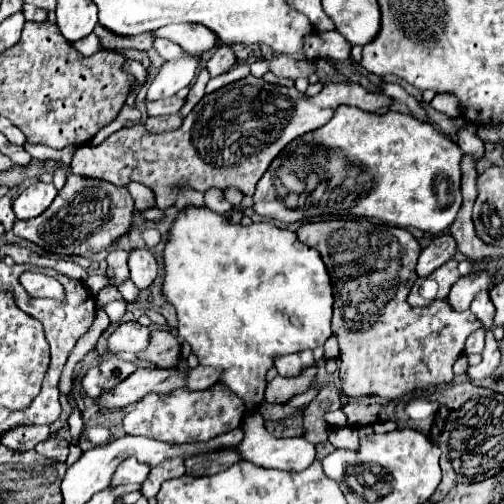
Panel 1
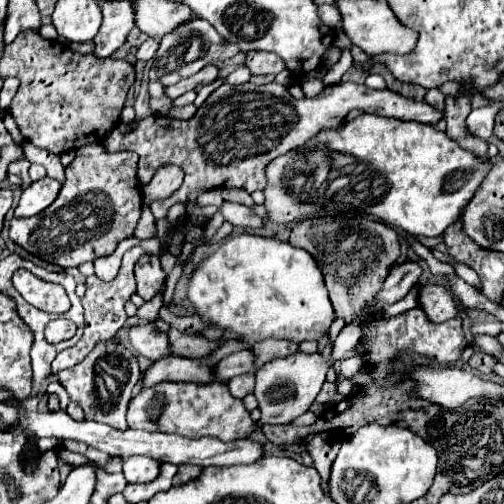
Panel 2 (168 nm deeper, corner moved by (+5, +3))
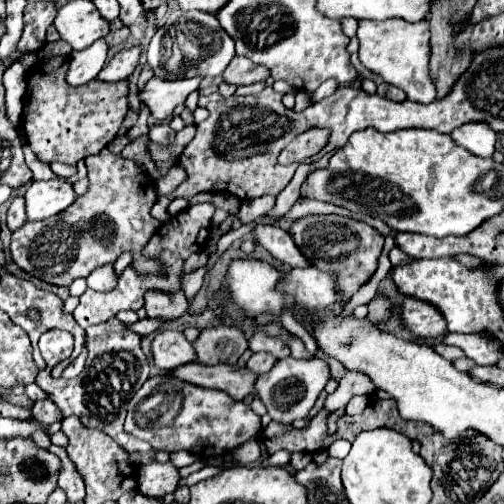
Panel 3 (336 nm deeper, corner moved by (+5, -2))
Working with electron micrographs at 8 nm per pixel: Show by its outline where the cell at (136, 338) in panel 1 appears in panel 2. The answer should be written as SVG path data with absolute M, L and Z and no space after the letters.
M144 323L144 325L136 325L130 329L130 341L132 347L148 357L150 361L158 361L166 355L170 355L170 341L168 335L158 331L158 327L154 323Z

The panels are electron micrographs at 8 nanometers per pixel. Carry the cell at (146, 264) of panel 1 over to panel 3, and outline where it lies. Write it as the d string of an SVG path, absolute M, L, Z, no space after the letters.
M148 290L144 296L144 308L146 308L146 314L152 318L174 320L184 314L184 310L188 308L188 300L182 290L178 292Z

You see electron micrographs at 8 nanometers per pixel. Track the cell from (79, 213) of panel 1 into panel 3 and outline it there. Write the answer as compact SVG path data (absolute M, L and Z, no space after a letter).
M108 148L88 156L84 162L90 180L88 192L76 196L62 214L42 222L26 222L14 230L10 242L14 262L48 284L70 286L74 278L88 276L94 268L114 262L124 250L132 250L134 266L142 274L158 274L160 264L142 258L142 248L160 226L150 216L150 208L158 198L154 180L146 178L132 160L114 156Z

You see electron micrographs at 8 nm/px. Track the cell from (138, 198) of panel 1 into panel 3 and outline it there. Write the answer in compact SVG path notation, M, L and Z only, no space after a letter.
M180 164L172 166L166 176L160 176L160 178L156 180L156 192L158 192L158 196L166 196L166 194L174 192L174 190L182 184L184 178L186 178L184 168L182 168Z

